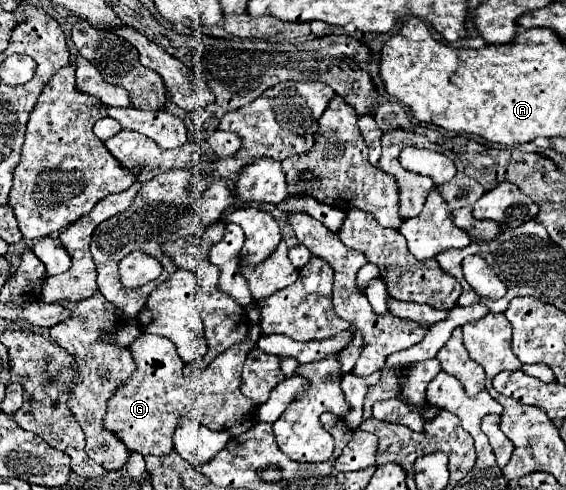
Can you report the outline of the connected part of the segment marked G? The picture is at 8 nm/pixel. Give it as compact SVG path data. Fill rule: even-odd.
M251 323L245 343L239 343L233 349L221 353L203 371L195 371L193 375L183 377L181 373L183 361L179 361L175 345L165 337L153 333L141 333L129 347L137 363L137 371L109 399L105 427L109 431L115 431L129 451L141 455L167 455L173 449L171 437L175 423L183 415L191 419L197 417L203 425L215 431L229 429L231 423L243 423L251 419L259 405L251 403L239 391L239 379L243 361L259 337L261 337L259 325Z

